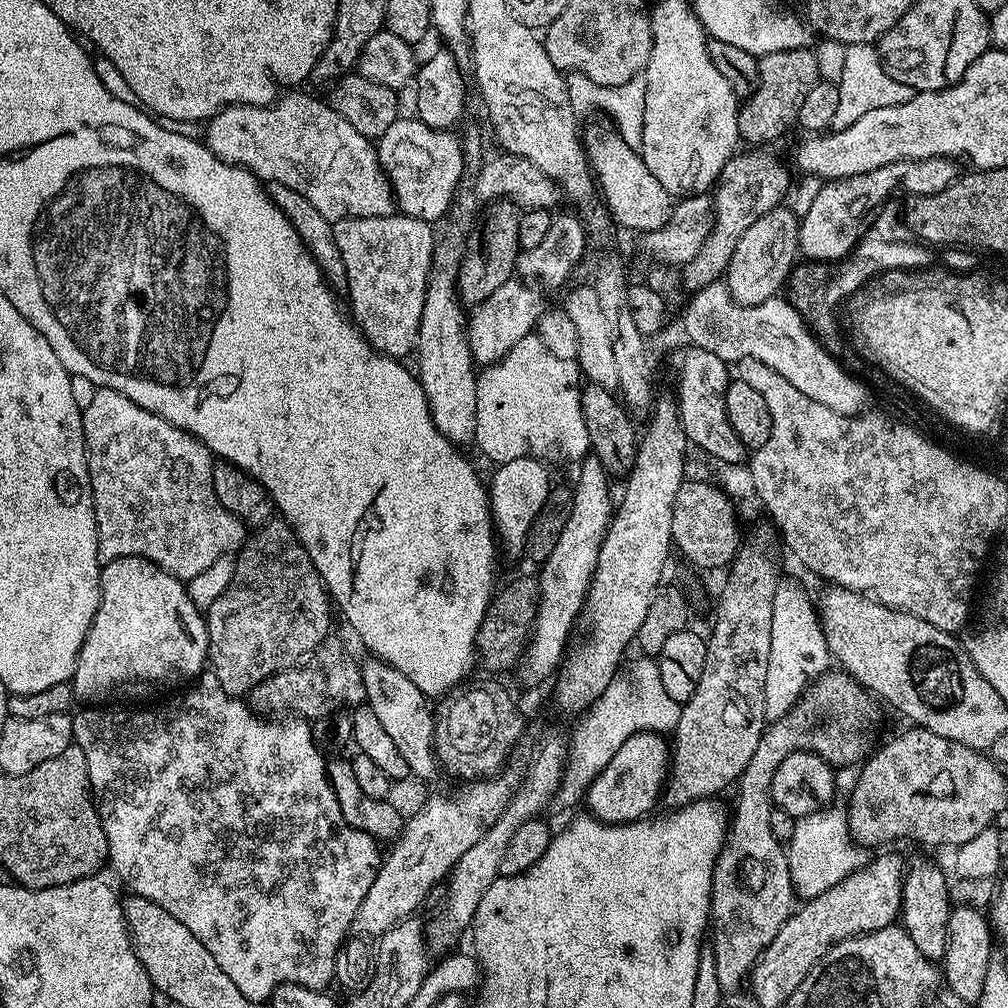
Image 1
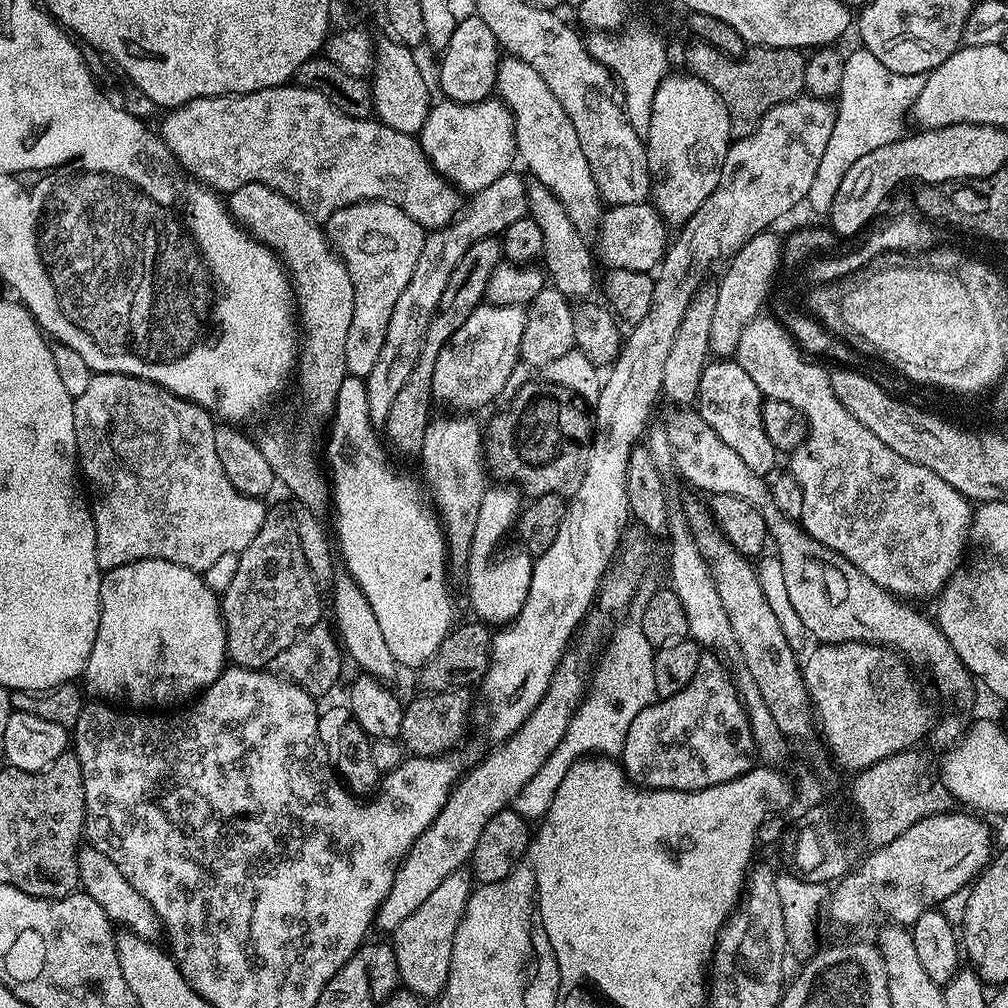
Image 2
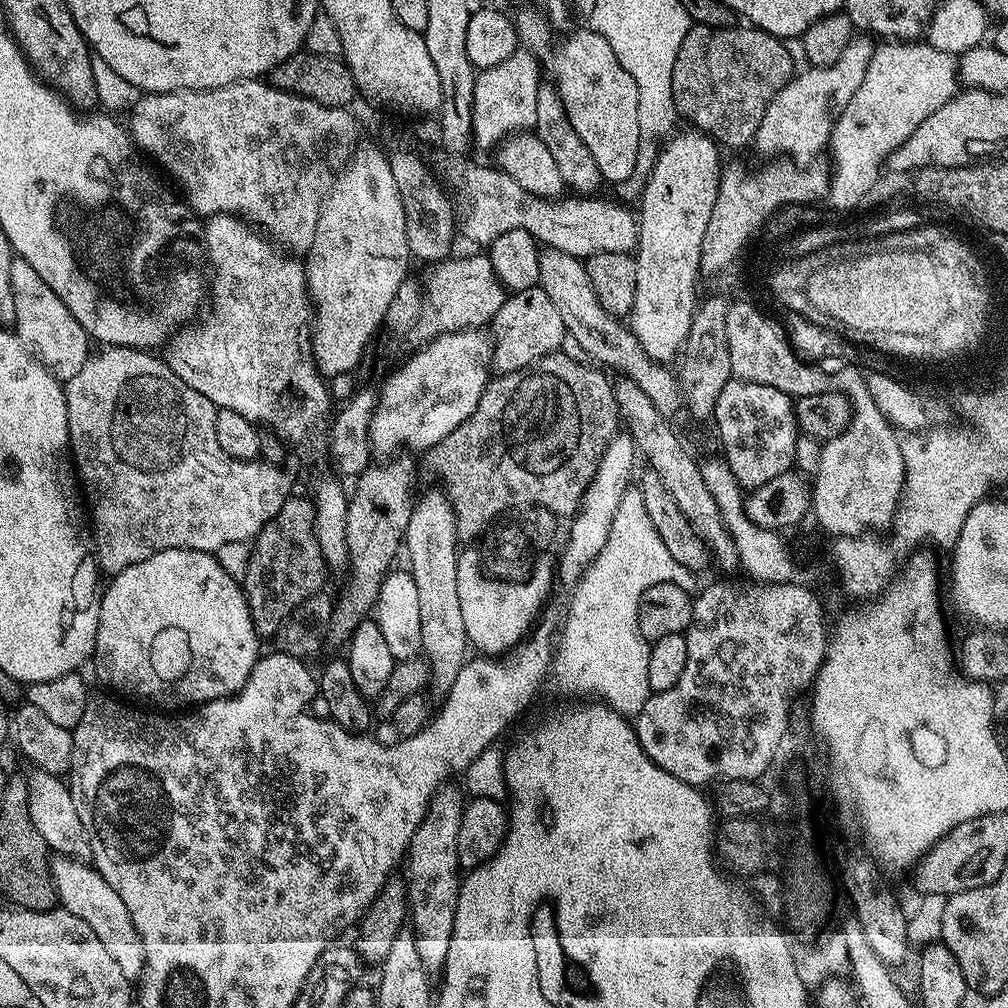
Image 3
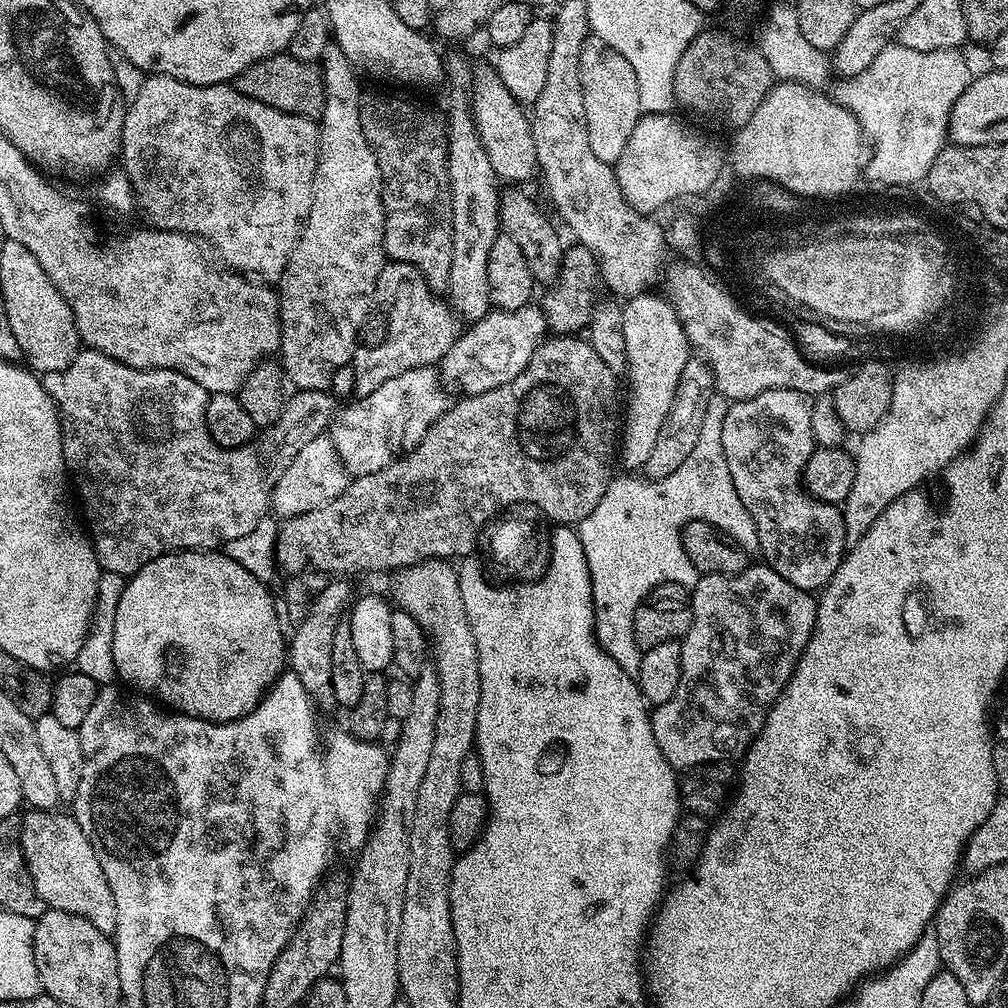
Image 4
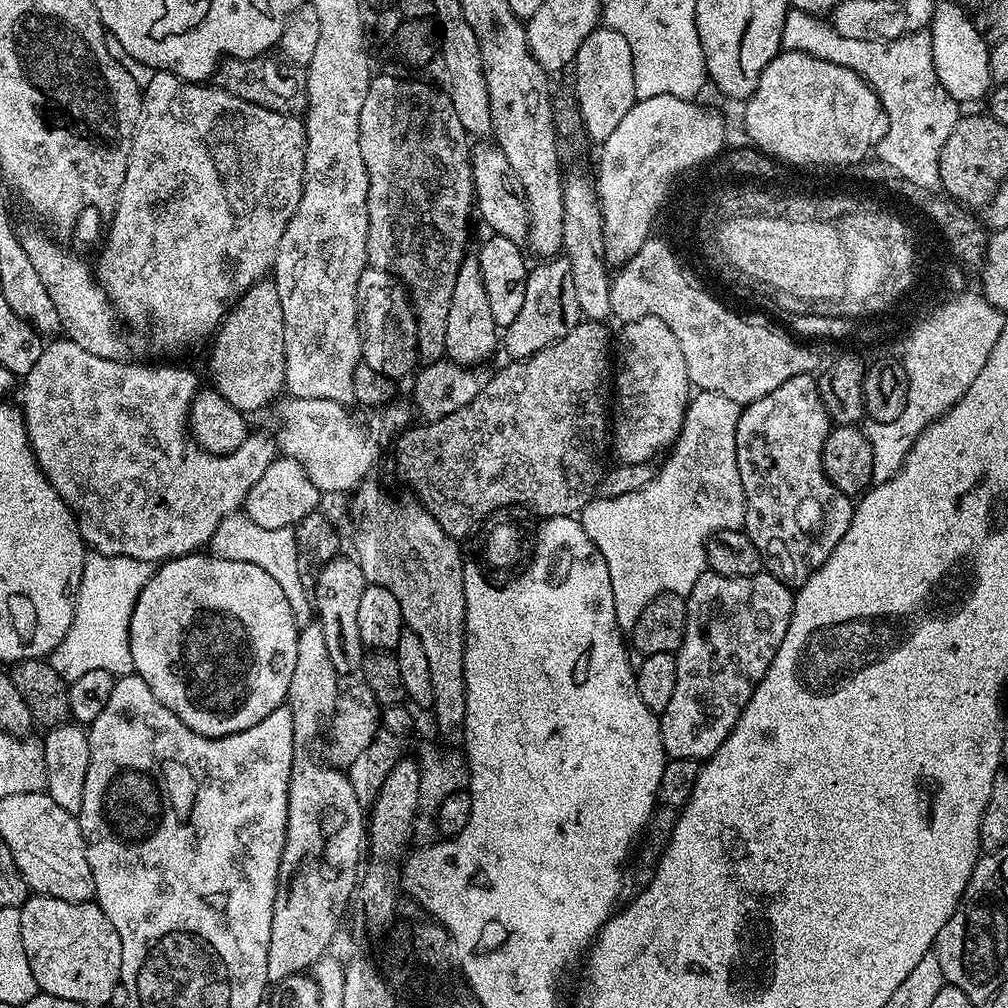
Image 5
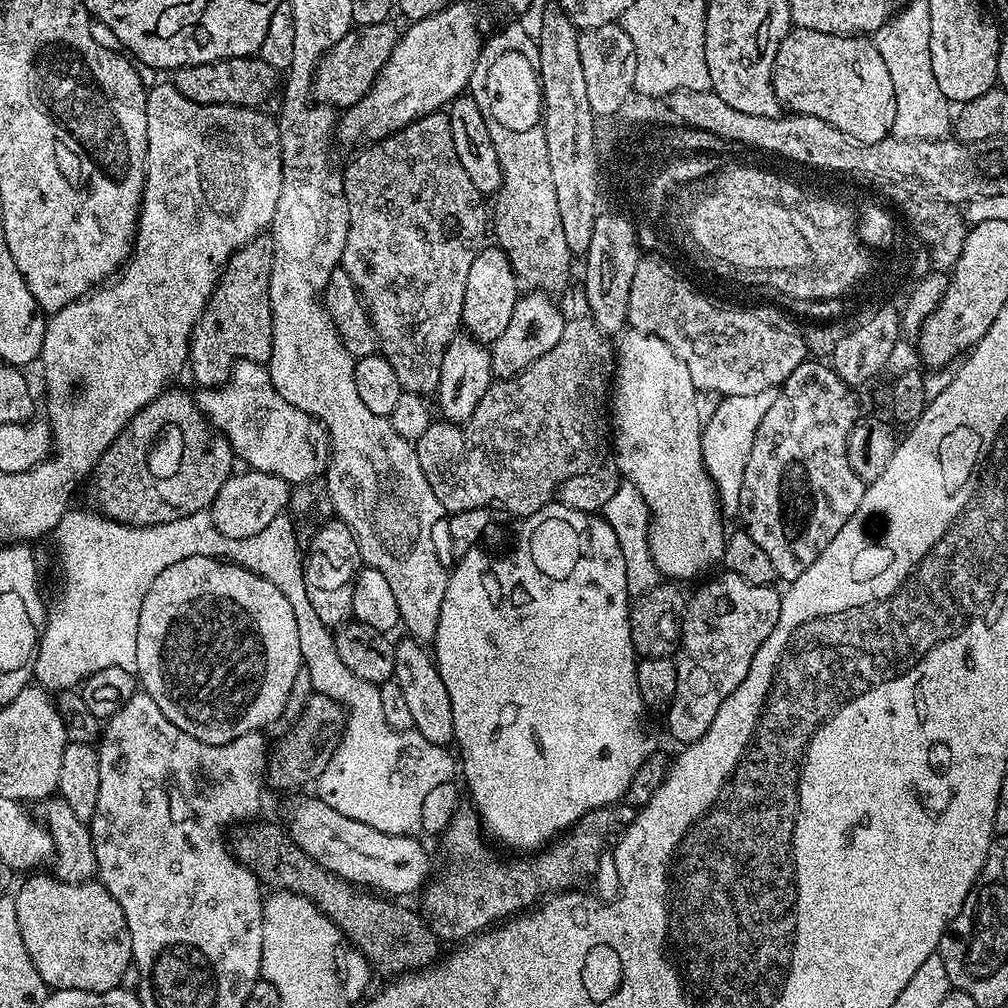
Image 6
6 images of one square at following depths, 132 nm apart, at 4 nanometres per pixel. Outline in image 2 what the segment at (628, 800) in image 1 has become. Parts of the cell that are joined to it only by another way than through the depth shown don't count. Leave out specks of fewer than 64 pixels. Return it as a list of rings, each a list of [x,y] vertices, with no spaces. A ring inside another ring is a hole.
[[[719,659],[716,660],[710,661],[709,664],[708,661],[707,663],[700,663],[694,678],[681,692],[673,696],[665,696],[648,704],[646,710],[642,710],[642,714],[638,714],[638,718],[634,718],[634,722],[630,722],[630,730],[626,730],[626,742],[622,753],[624,771],[628,773],[629,780],[634,780],[637,784],[646,788],[669,788],[675,792],[700,792],[702,789],[709,788],[715,784],[730,782],[734,778],[746,774],[754,767],[754,761],[758,755],[756,740],[752,737],[751,723],[748,721],[747,710],[741,705],[740,697],[737,696],[736,687],[733,684],[733,677],[730,675],[729,669],[724,669],[719,664],[721,661]]]

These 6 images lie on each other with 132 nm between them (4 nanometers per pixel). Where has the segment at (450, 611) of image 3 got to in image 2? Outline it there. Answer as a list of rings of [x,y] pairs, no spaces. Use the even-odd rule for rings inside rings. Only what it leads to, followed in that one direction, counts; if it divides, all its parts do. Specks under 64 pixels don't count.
[[[436,414],[428,421],[418,460],[424,467],[422,480],[426,485],[427,495],[435,507],[436,515],[440,517],[451,559],[464,562],[467,561],[474,538],[474,526],[478,523],[482,494],[489,488],[490,480],[486,475],[484,463],[482,424],[479,424],[472,414],[448,415],[452,416]]]

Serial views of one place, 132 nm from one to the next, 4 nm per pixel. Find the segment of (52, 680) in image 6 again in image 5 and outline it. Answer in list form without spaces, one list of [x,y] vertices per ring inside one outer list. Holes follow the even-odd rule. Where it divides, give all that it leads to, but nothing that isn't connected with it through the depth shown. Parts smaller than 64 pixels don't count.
[[[233,514],[218,522],[206,548],[218,558],[245,560],[266,570],[266,574],[270,574],[270,578],[282,586],[282,594],[286,594],[286,602],[290,602],[290,610],[296,615],[297,621],[308,622],[313,619],[314,604],[309,589],[308,592],[304,589],[304,580],[300,577],[301,557],[298,555],[296,537],[289,529],[266,530],[266,526],[258,526],[246,514]],[[101,552],[85,555],[70,630],[66,630],[66,638],[62,638],[50,657],[52,668],[60,677],[71,682],[90,670],[106,670],[117,678],[133,675],[128,622],[138,594],[153,571],[153,565],[147,560],[107,556]]]

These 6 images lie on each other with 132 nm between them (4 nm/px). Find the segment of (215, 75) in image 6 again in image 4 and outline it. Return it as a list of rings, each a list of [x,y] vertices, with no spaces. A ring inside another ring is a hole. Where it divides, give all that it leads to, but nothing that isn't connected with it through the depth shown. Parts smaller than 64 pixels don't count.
[[[287,54],[262,58],[246,66],[246,70],[242,70],[242,74],[236,76],[234,87],[242,94],[246,94],[246,98],[254,98],[254,102],[262,102],[262,106],[274,106],[274,110],[304,116],[308,120],[319,118],[326,102],[321,65],[307,64]]]

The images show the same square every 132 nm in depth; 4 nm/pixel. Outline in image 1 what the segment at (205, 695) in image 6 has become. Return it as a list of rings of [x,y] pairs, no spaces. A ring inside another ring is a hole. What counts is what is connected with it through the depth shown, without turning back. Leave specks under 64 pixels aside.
[[[123,556],[117,560],[109,560],[100,570],[100,605],[94,614],[94,622],[84,639],[84,645],[80,651],[80,657],[76,663],[76,669],[71,678],[72,694],[77,701],[88,706],[104,706],[109,702],[116,702],[119,696],[129,696],[129,701],[136,702],[139,696],[148,696],[152,688],[176,688],[180,680],[192,682],[205,671],[208,664],[208,622],[205,613],[197,604],[193,602],[188,593],[185,581],[179,580],[176,576],[171,576],[166,570],[162,570],[154,562],[144,560],[141,556]]]

